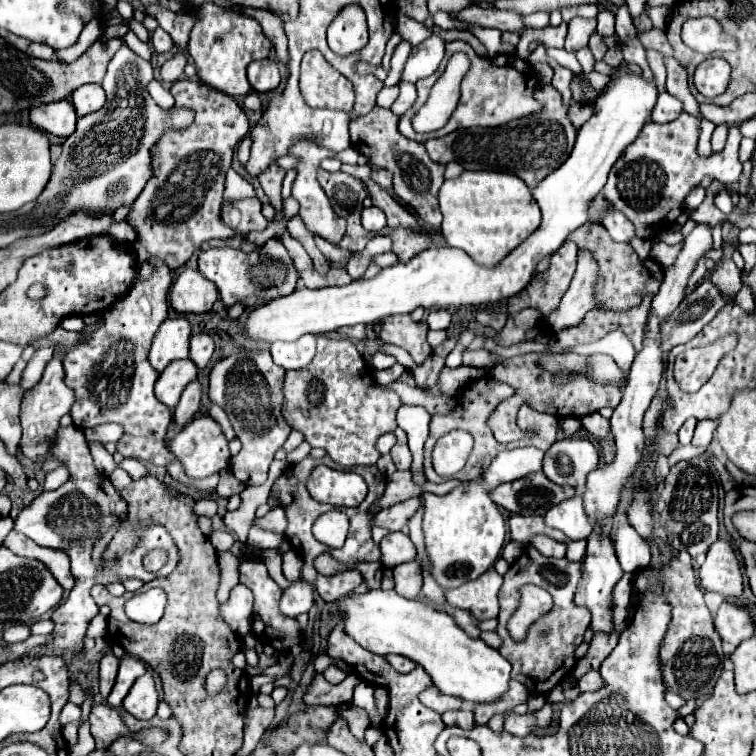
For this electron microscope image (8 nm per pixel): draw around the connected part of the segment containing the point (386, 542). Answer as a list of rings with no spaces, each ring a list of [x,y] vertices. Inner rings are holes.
[[[400,531],[398,533],[388,533],[380,541],[380,551],[382,551],[384,567],[390,567],[390,569],[400,565],[400,563],[416,559],[416,549],[414,549],[410,537],[400,533]]]

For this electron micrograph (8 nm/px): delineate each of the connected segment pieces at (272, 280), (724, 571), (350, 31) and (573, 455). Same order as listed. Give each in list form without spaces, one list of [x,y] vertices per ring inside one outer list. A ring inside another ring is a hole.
[[[276,239],[266,241],[266,245],[262,247],[262,255],[258,251],[242,253],[232,247],[206,249],[198,257],[198,269],[206,279],[210,279],[218,287],[220,299],[224,301],[226,307],[234,305],[236,301],[244,301],[244,305],[254,305],[258,301],[270,299],[274,295],[278,297],[278,293],[274,293],[274,289],[282,287],[280,283],[284,279],[288,279],[288,273],[298,273],[292,265],[292,259],[290,259],[286,247]],[[260,267],[262,267],[262,271],[258,271]]]
[[[718,539],[712,543],[706,561],[700,567],[700,585],[706,591],[720,593],[722,597],[742,595],[742,571],[730,541]]]
[[[346,5],[328,27],[328,45],[334,53],[348,57],[368,43],[366,15],[360,5]]]
[[[566,437],[556,441],[544,455],[544,473],[558,485],[584,491],[588,471],[598,467],[596,447],[582,437]]]

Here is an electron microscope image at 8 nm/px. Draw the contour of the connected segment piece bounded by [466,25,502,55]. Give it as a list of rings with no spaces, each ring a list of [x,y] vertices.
[[[466,27],[472,35],[476,35],[488,49],[488,55],[500,55],[502,47],[500,47],[500,33],[496,33],[494,29],[486,29],[486,27]]]

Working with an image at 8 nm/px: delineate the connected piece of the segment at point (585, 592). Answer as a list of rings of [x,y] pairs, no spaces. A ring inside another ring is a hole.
[[[602,519],[598,527],[594,527],[592,535],[588,537],[588,549],[584,557],[584,571],[582,579],[578,583],[576,591],[576,605],[582,605],[590,609],[592,613],[592,629],[594,631],[612,631],[612,587],[616,581],[624,575],[616,555],[614,555],[614,545],[612,545],[612,519]]]

